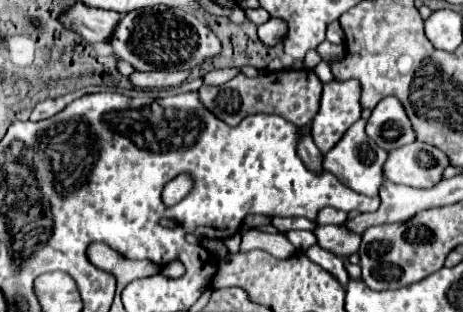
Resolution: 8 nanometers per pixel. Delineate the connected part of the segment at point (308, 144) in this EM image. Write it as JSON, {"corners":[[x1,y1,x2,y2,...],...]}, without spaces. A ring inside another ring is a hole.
{"corners":[[302,135,300,143,298,143,298,155,310,171,322,171,322,165,320,165,322,163,322,157,320,157,322,153,320,153,320,149,316,149,310,135]]}

